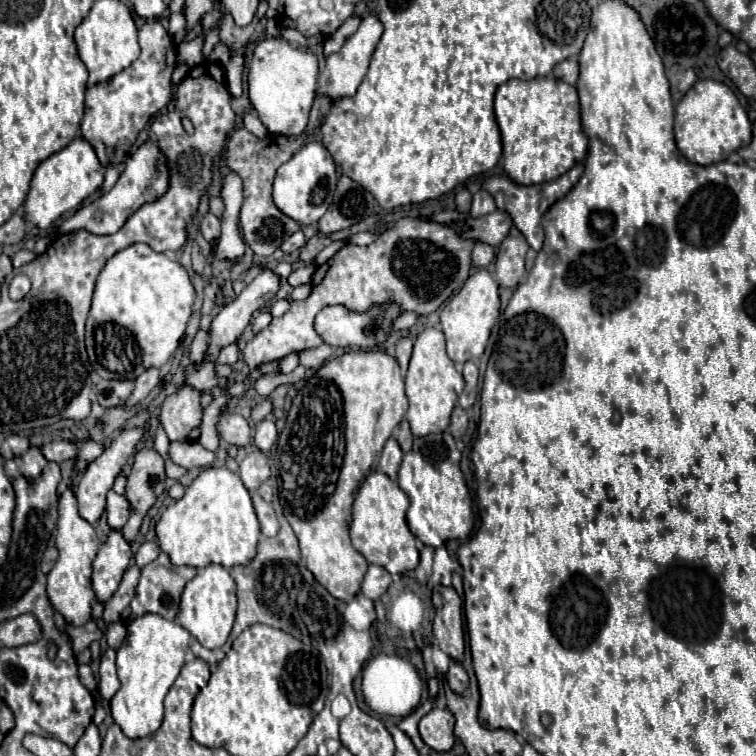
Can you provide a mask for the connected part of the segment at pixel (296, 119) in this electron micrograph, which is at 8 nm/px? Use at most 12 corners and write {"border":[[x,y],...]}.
{"border":[[286,38],[256,44],[248,98],[270,134],[298,136],[318,56]]}

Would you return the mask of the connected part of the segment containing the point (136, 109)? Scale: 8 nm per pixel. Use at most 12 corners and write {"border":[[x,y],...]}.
{"border":[[158,22],[142,54],[86,90],[82,136],[100,162],[126,156],[172,100],[176,46]]}

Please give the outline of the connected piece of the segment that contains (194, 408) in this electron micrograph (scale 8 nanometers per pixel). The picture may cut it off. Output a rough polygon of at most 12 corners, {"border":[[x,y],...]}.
{"border":[[182,388],[162,402],[170,442],[186,442],[202,422],[200,392]]}

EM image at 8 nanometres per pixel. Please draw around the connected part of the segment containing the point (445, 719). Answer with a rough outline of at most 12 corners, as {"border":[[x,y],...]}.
{"border":[[432,708],[420,720],[426,746],[446,752],[454,744],[454,716]]}

